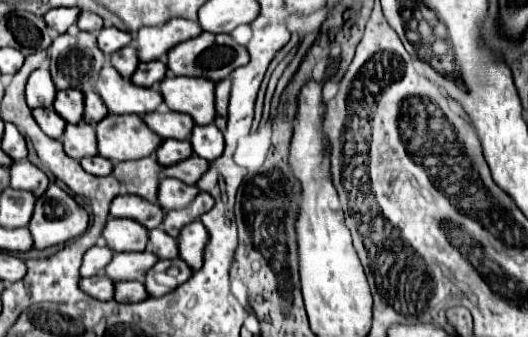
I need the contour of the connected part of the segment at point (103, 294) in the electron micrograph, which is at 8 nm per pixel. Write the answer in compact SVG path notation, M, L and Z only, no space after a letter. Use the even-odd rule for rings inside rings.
M97 274L91 278L81 278L79 288L95 300L111 300L113 298L113 282L109 278L105 278L103 274Z

